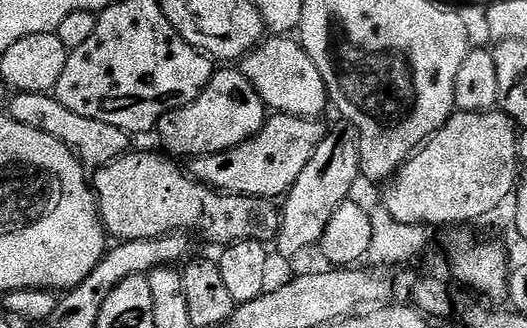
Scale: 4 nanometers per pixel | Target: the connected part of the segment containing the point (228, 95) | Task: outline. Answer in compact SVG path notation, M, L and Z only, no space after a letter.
M223 67L211 76L211 82L194 103L173 109L159 120L157 134L168 154L175 155L180 149L186 155L213 155L237 147L260 133L268 116L267 104L246 75L238 68Z

